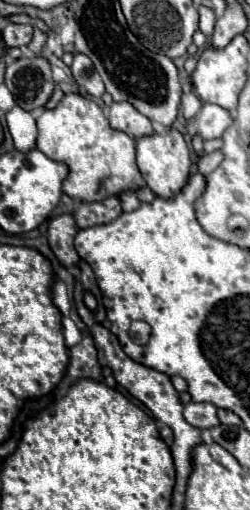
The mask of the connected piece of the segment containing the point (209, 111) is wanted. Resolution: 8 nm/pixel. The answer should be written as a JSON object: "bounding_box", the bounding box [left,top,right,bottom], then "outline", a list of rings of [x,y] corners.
{"bounding_box":[187,103,233,139],"outline":[[[205,103],[201,111],[187,121],[187,131],[191,135],[199,133],[203,139],[215,139],[225,133],[227,127],[233,125],[233,117],[223,107],[217,107],[213,103]]]}

